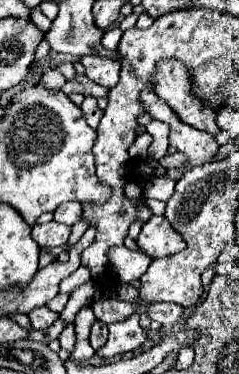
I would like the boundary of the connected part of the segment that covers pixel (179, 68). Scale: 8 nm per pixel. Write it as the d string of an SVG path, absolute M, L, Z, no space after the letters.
M163 59L153 73L153 91L177 111L183 123L199 127L211 135L219 133L215 111L203 109L203 103L191 93L189 71L179 59Z

